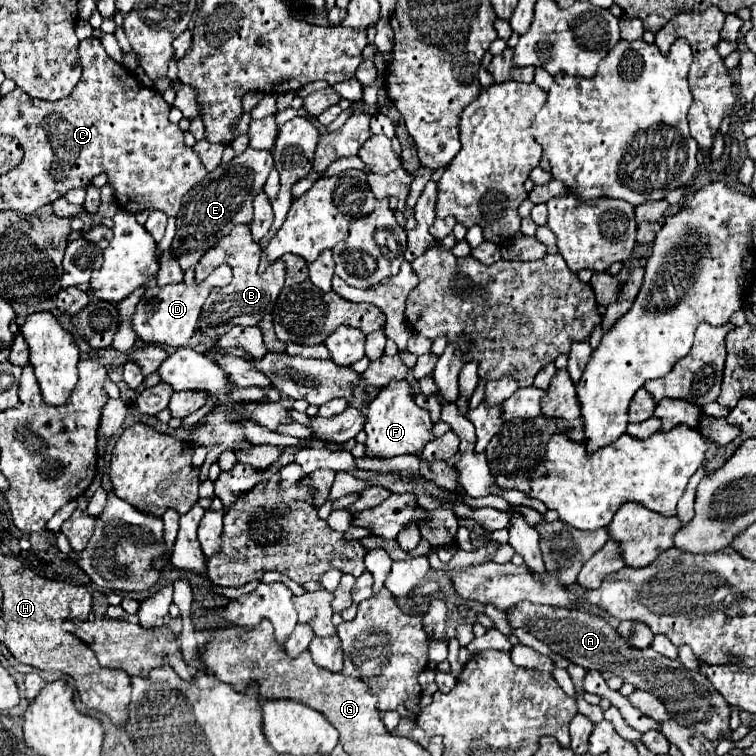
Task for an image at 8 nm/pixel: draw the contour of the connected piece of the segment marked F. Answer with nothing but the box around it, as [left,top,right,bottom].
[365,381,433,457]

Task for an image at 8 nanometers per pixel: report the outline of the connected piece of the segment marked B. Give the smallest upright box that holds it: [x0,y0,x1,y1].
[195,225,285,341]

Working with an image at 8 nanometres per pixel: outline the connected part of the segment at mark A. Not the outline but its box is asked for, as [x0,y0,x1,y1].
[507,601,729,741]

